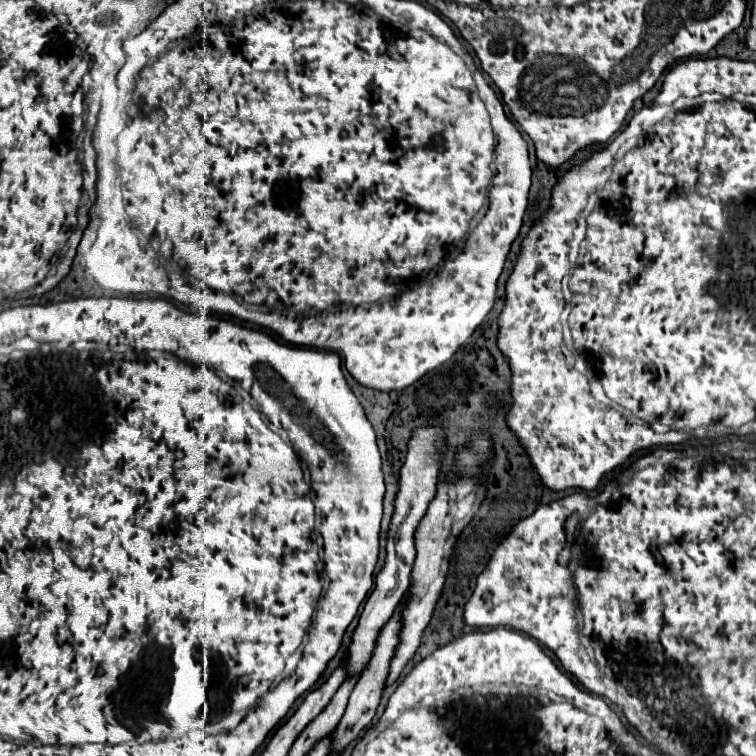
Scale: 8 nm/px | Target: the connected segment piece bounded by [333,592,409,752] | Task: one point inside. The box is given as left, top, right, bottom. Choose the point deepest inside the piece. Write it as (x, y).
(367, 694)

